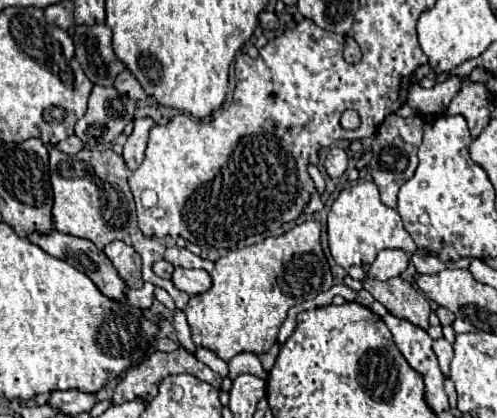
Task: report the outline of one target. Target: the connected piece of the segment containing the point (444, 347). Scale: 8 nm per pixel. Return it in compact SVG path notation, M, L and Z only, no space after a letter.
M436 339L434 345L432 345L436 357L438 357L438 363L440 363L440 369L444 373L444 377L448 379L450 377L450 359L452 359L452 345L446 341L446 339Z

